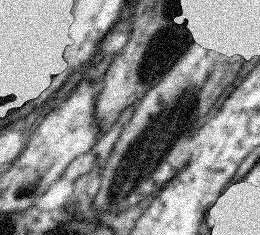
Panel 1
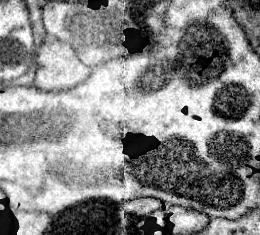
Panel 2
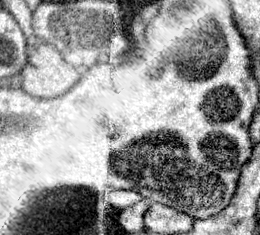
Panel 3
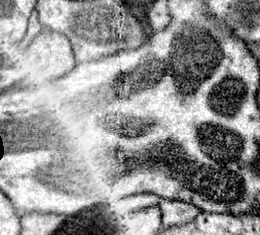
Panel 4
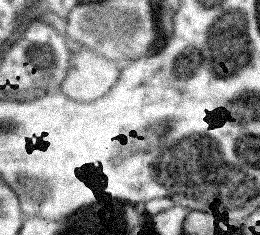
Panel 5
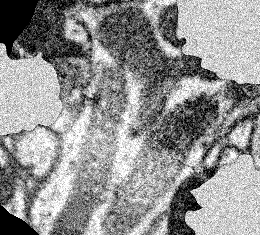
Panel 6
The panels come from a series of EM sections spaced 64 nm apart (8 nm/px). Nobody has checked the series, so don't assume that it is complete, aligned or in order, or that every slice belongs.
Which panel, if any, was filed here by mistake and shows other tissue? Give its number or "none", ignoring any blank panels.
1

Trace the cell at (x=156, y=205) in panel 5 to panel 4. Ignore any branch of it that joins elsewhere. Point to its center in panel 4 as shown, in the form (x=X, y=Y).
(x=135, y=202)

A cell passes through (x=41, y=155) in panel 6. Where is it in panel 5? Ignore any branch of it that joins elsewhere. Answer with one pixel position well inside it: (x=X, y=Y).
(x=91, y=77)

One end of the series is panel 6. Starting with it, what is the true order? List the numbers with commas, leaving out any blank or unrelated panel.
6, 4, 2, 3, 5

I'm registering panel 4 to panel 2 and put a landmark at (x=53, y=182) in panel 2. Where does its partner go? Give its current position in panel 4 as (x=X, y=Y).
(x=58, y=188)

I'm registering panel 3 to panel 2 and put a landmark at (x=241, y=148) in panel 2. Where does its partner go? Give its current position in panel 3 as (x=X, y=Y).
(x=227, y=152)

